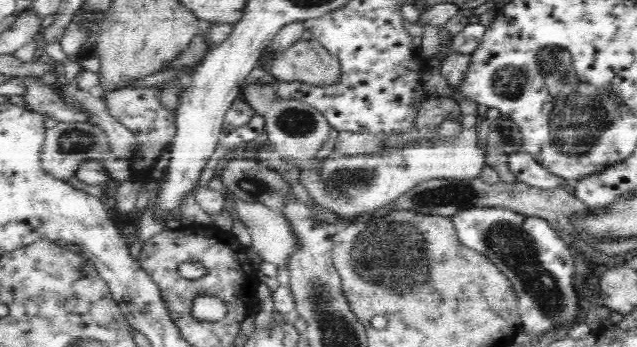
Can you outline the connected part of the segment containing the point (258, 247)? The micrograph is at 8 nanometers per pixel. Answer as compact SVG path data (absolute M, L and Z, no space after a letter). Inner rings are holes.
M234 196L236 201L236 214L238 219L244 223L251 238L252 244L249 249L252 249L258 257L262 257L262 262L271 262L278 267L278 274L274 277L272 288L275 284L290 286L290 273L287 269L287 260L289 256L297 249L295 242L295 236L292 232L290 223L282 217L281 212L275 212L270 208L267 208L260 202L243 202L240 198Z

